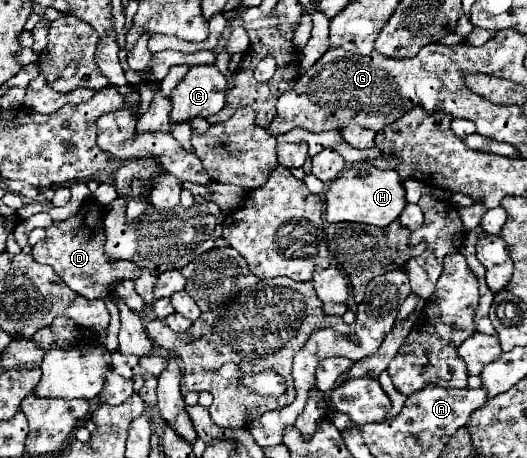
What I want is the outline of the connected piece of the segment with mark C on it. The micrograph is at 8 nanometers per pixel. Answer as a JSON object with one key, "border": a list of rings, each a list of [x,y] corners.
{"border":[[[214,65],[190,67],[188,75],[172,91],[172,123],[194,117],[210,117],[224,107],[226,77]]]}

